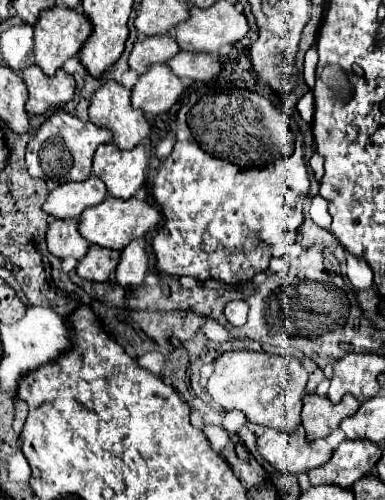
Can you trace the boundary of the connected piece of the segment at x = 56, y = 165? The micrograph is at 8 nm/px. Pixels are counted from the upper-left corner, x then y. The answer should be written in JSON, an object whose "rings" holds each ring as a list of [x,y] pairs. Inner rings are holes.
{"rings":[[[57,109],[39,127],[37,135],[27,145],[27,169],[29,175],[41,179],[53,179],[57,183],[65,181],[85,181],[91,175],[91,159],[99,145],[111,143],[111,133],[107,129],[95,127],[91,121],[81,121],[63,109]]]}

